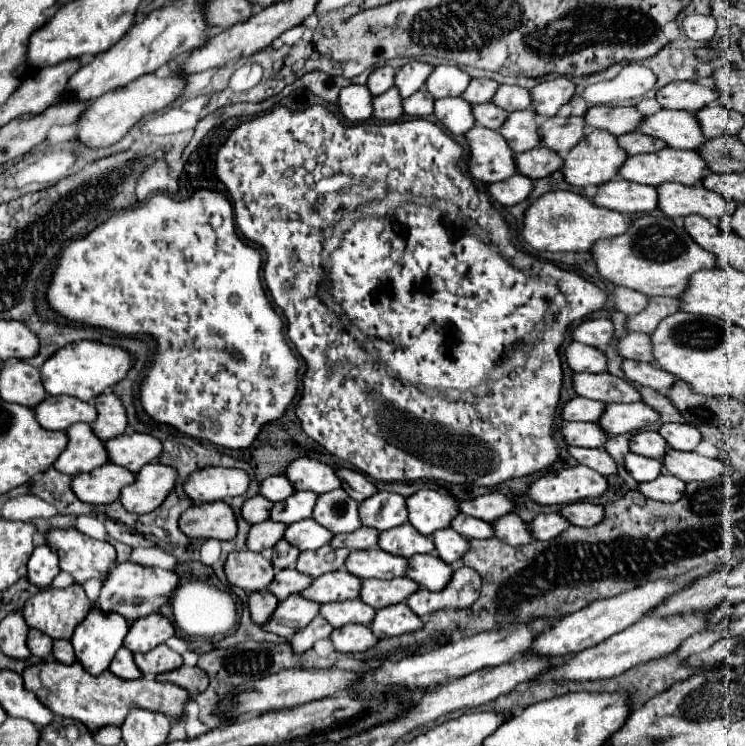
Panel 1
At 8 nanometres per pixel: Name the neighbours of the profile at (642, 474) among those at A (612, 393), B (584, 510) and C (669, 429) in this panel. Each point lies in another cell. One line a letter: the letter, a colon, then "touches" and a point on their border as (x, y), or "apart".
A: apart
B: apart
C: apart

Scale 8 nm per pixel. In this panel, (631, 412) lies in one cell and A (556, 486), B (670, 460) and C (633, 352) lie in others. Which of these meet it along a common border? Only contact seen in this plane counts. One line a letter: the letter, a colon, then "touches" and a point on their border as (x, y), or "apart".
A: apart
B: apart
C: apart

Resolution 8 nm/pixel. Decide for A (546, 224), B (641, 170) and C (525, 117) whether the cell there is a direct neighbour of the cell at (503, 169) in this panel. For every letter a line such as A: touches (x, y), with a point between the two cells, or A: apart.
A: apart
B: apart
C: touches (506, 142)

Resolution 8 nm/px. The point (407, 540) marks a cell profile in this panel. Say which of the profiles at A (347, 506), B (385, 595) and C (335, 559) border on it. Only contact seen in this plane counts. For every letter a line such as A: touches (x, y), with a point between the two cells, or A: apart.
A: apart
B: apart
C: apart

